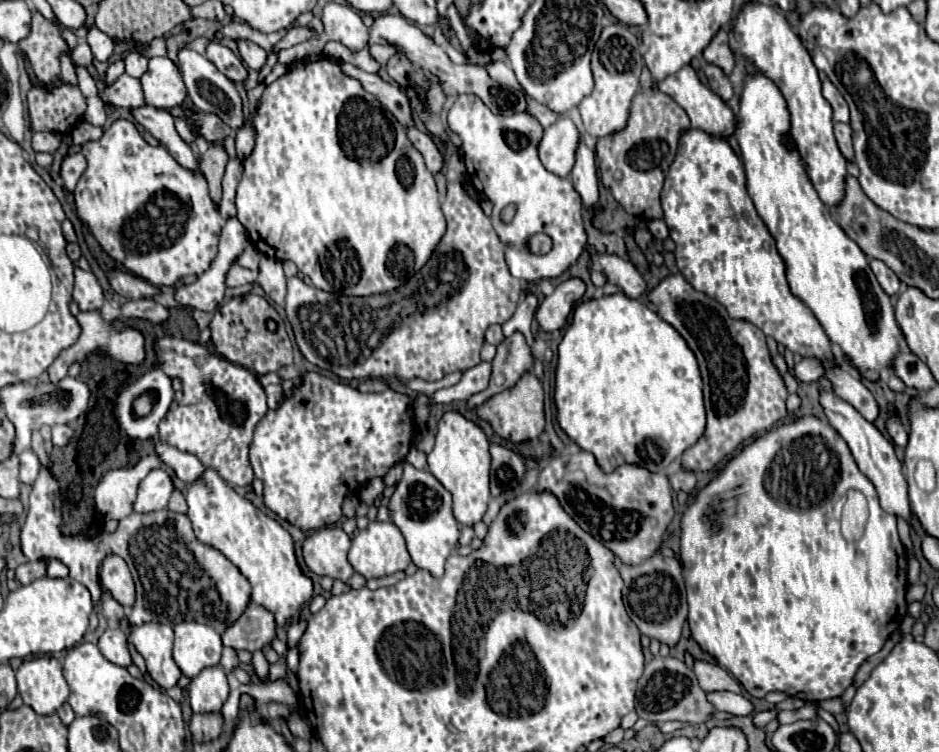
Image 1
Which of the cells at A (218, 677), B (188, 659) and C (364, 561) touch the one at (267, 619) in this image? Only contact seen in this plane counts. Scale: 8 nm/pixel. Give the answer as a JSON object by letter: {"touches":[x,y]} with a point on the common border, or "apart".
{"A":"apart","B":{"touches":[221,640]},"C":"apart"}

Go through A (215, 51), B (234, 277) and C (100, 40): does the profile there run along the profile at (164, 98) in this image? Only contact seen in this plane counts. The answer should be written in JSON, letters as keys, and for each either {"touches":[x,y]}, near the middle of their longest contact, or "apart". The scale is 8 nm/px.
{"A":"apart","B":"apart","C":"apart"}

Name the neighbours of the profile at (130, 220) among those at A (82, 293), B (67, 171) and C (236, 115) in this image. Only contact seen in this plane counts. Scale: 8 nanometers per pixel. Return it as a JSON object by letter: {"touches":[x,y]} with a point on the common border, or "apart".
{"A":"apart","B":{"touches":[84,171]},"C":"apart"}

